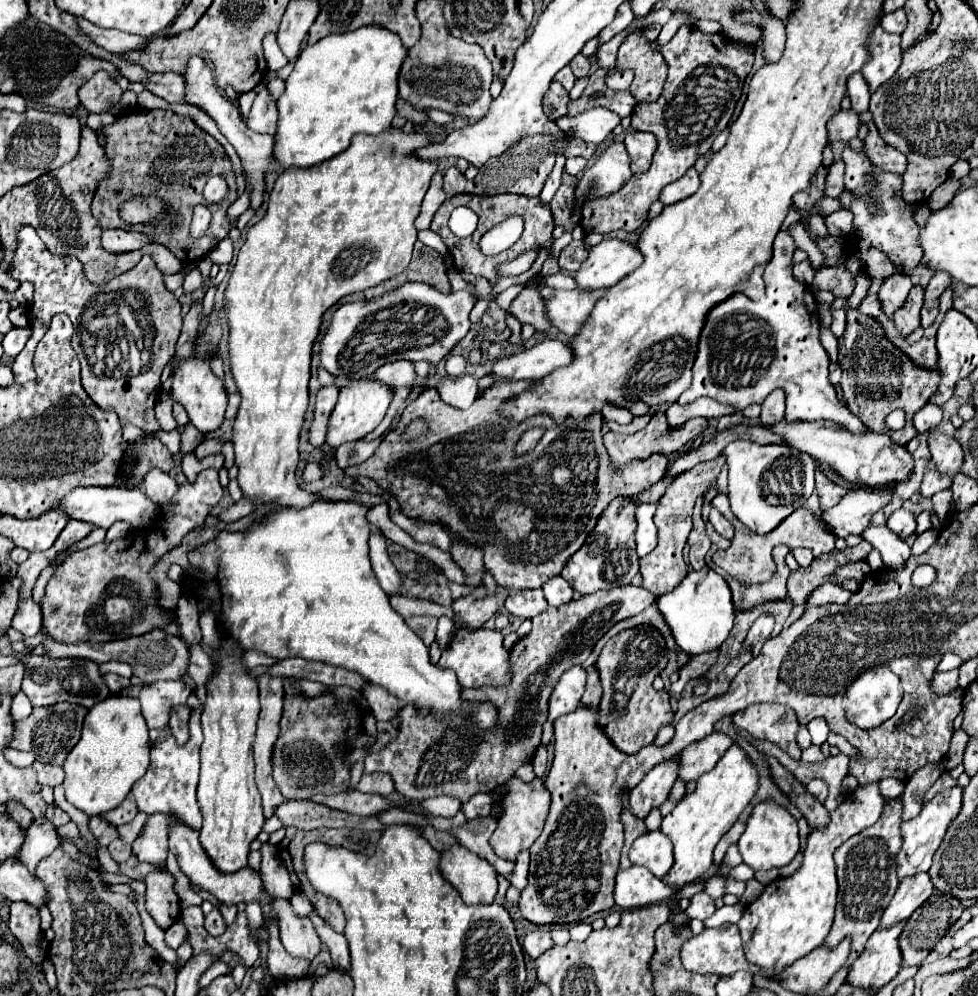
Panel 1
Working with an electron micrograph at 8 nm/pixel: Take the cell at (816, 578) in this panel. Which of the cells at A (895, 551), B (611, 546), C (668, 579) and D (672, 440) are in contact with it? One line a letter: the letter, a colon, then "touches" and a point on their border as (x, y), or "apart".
A: touches (869, 543)
B: apart
C: apart
D: apart

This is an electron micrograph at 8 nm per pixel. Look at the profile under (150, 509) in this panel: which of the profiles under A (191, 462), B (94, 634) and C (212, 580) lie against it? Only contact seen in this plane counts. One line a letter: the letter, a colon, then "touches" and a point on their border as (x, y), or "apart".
A: apart
B: touches (150, 522)
C: apart

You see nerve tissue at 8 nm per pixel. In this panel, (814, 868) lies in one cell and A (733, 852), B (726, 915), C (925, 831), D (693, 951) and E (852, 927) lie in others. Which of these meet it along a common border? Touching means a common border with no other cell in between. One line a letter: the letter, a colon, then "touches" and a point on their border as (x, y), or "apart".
A: apart
B: touches (741, 915)
C: apart
D: touches (744, 951)
E: touches (835, 869)

